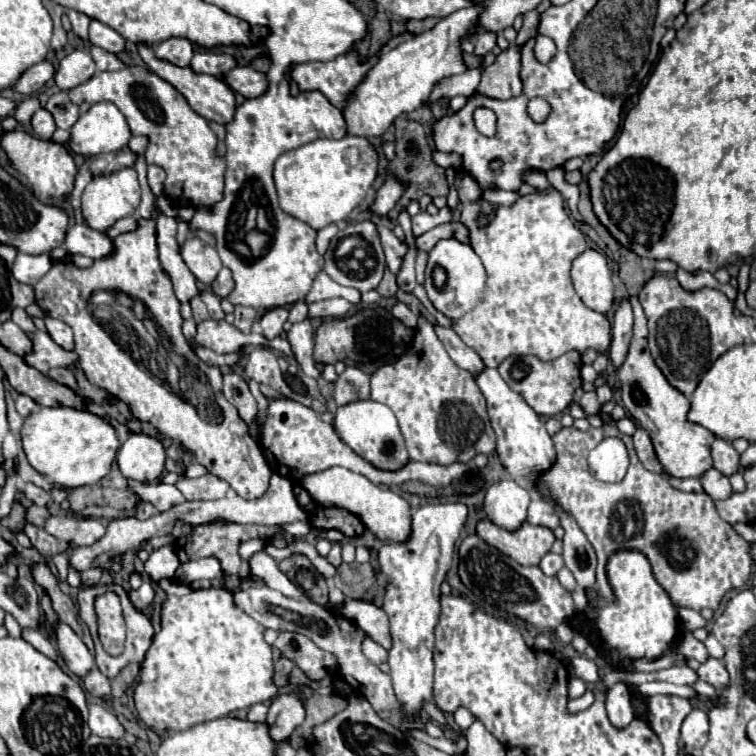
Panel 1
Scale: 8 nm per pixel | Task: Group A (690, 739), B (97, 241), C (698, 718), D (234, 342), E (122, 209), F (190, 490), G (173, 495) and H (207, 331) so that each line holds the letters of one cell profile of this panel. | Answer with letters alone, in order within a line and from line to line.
A C
B
D H
E
F
G

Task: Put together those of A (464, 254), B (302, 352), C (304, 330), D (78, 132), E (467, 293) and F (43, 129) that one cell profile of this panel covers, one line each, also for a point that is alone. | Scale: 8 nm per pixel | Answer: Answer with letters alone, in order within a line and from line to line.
A E
B C
D
F

